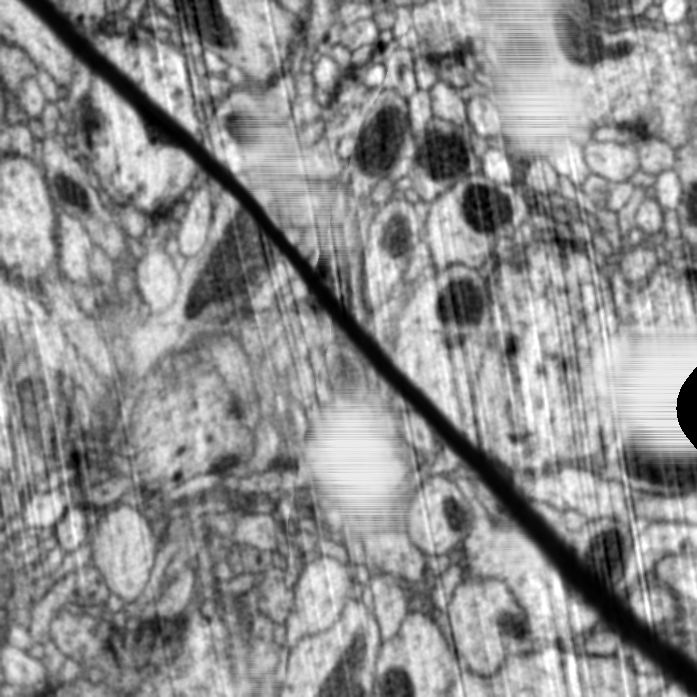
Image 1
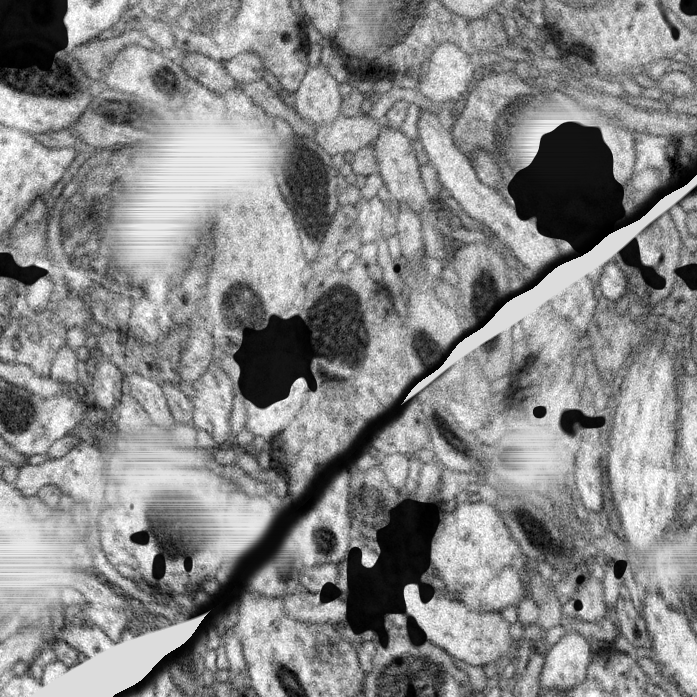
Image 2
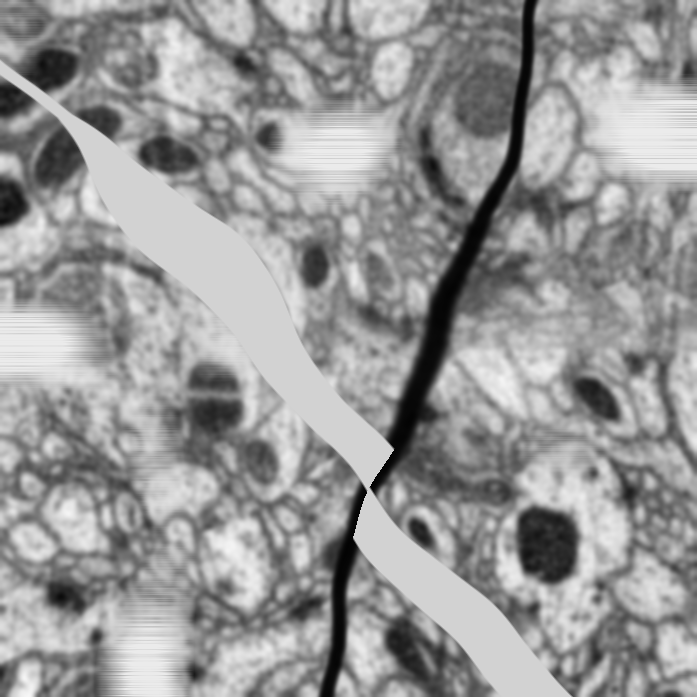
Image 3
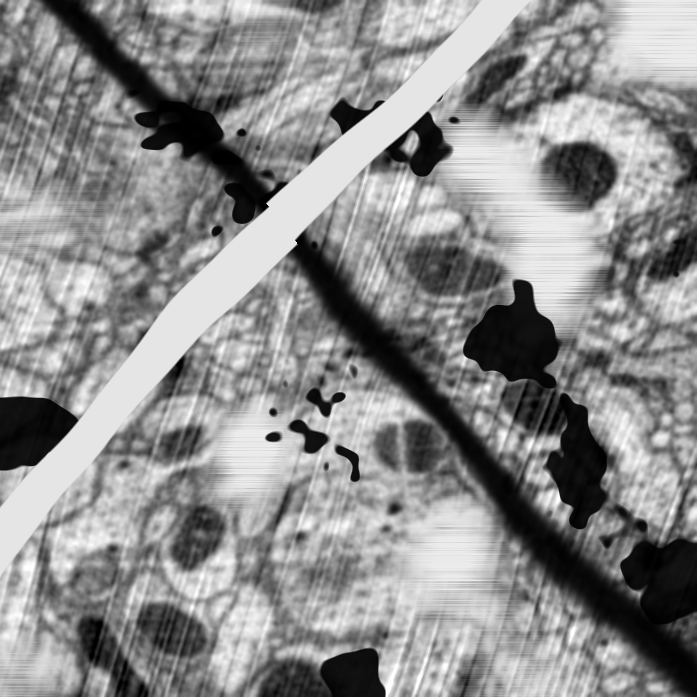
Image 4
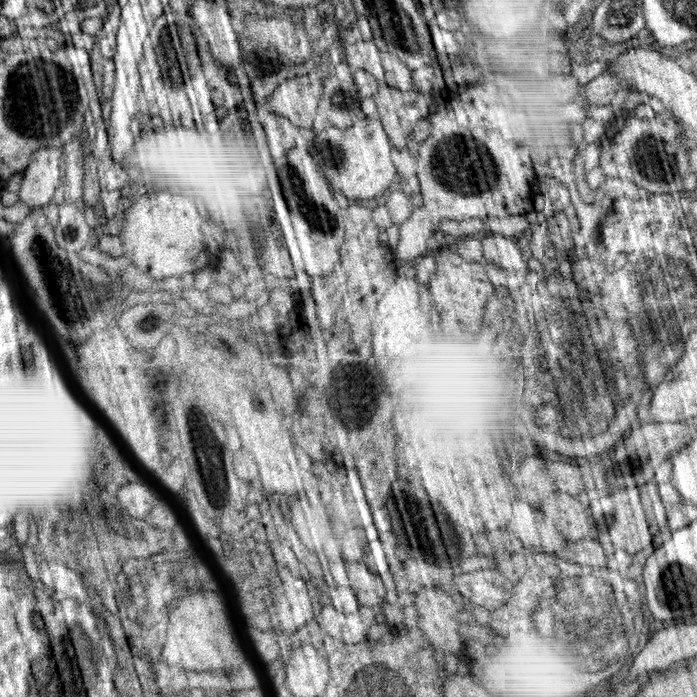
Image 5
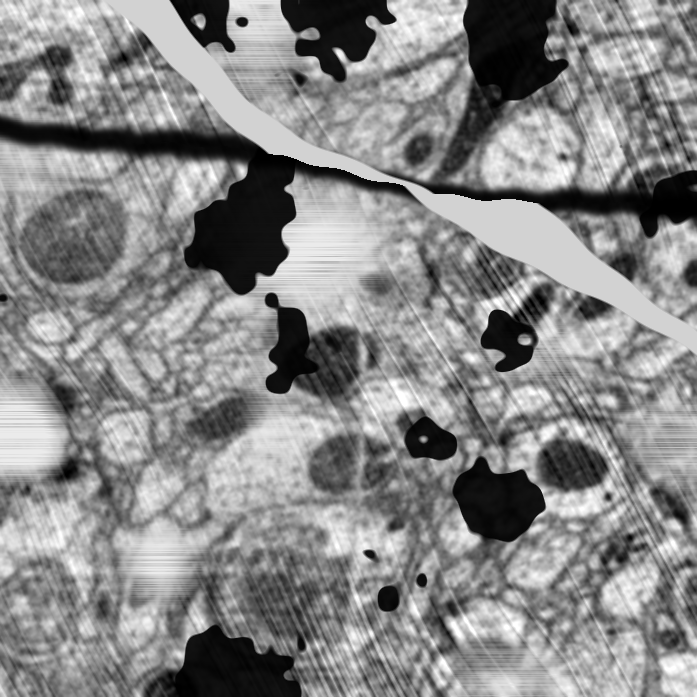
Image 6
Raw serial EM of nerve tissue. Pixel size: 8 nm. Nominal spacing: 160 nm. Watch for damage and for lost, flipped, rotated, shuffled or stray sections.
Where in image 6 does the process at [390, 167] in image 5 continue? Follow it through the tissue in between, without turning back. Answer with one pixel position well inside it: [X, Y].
[601, 321]

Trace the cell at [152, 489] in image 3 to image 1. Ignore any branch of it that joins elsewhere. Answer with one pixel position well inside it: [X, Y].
[465, 220]

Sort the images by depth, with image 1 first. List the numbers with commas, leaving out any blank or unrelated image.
1, 4, 3, 6, 2, 5

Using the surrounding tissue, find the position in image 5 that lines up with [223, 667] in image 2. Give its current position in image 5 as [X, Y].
[345, 25]

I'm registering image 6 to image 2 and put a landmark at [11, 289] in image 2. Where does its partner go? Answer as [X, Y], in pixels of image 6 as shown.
[381, 694]

